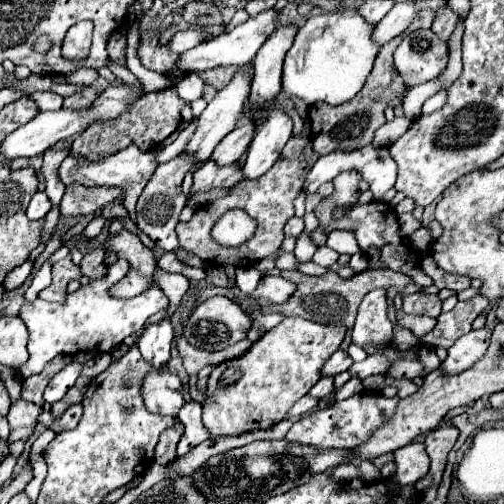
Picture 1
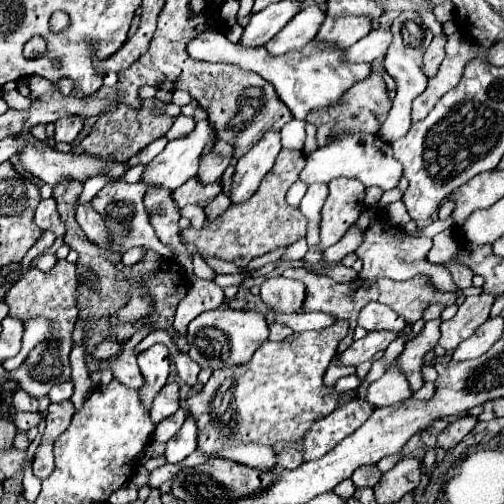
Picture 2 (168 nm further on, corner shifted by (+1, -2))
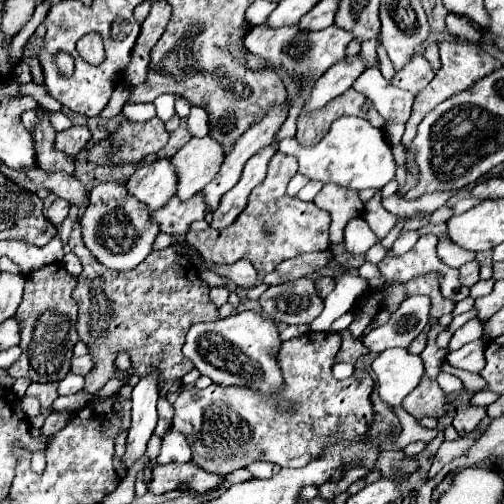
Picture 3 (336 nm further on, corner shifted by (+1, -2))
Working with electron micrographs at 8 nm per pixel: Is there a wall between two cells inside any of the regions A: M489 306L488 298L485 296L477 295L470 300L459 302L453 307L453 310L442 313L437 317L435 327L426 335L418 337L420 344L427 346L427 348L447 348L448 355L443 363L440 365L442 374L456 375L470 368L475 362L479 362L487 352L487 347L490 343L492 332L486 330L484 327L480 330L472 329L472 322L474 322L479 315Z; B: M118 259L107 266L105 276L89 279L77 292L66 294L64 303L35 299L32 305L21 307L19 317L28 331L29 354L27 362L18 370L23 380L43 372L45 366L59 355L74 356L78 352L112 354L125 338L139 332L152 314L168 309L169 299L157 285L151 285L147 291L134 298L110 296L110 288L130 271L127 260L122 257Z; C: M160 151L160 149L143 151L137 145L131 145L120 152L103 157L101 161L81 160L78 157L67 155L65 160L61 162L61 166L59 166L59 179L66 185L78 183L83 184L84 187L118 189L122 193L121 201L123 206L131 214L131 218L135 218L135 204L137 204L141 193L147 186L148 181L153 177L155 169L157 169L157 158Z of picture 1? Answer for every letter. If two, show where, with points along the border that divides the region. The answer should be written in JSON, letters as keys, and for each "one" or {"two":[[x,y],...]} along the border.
{"A":{"two":[[471,328],[459,338],[447,348]]},"B":"one","C":"one"}

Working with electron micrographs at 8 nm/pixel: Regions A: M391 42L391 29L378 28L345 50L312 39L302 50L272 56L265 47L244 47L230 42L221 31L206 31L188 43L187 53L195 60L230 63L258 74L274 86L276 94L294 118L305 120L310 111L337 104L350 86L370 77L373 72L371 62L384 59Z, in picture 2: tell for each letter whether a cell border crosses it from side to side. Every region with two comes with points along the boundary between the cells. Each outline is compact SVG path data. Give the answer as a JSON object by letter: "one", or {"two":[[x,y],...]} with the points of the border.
{"A":{"two":[[345,50],[344,56],[350,62],[370,63]]}}

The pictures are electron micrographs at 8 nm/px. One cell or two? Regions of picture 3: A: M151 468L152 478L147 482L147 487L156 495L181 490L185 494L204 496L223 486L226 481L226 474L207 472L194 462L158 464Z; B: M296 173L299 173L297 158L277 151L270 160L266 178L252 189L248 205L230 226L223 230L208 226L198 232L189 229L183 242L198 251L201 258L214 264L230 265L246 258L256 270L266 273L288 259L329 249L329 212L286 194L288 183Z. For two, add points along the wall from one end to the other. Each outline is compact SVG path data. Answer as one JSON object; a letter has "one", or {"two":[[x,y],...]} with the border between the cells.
{"A":"one","B":"one"}

